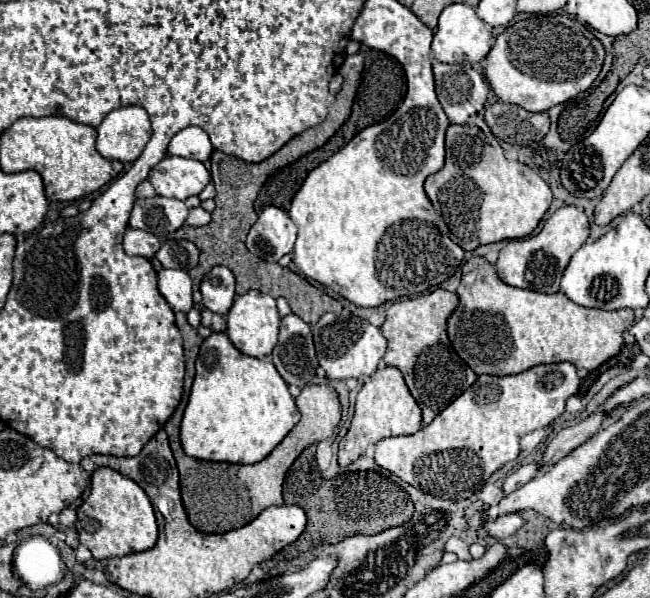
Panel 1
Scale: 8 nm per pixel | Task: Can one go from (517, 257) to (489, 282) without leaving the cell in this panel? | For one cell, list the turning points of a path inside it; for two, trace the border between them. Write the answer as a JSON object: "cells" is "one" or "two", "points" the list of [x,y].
{"cells":"two","points":[[495,266],[498,276],[506,284],[510,284],[510,286],[535,290],[536,292],[546,294],[556,294],[556,292],[560,291]]}

